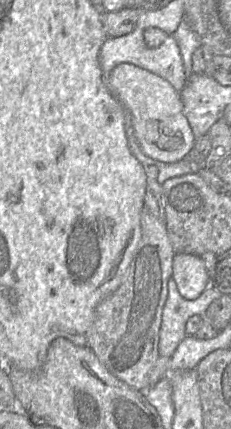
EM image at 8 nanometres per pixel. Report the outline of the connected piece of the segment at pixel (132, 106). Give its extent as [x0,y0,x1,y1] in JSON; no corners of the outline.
[110,63,195,163]

